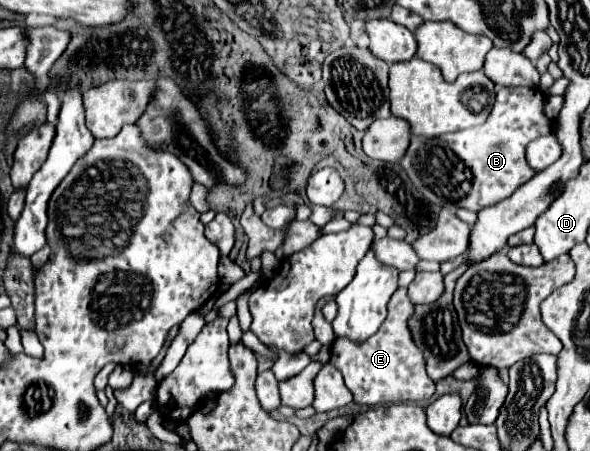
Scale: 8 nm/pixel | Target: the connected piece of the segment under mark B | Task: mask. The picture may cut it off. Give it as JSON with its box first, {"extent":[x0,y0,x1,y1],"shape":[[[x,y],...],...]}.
{"extent":[401,87,551,211],"shape":[[[501,87],[495,107],[479,127],[439,135],[437,139],[411,137],[411,145],[401,159],[415,189],[435,205],[453,205],[479,211],[515,193],[527,179],[535,177],[525,159],[529,141],[549,135],[551,121],[543,113],[545,93],[539,87]]]}

